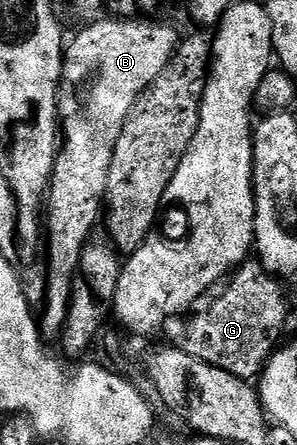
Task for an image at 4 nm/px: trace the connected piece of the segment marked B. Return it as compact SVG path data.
M101 20L81 32L64 49L66 85L77 88L89 80L89 93L85 100L77 96L74 108L63 112L63 150L58 151L57 165L53 167L53 178L47 193L47 248L49 244L49 276L45 280L45 300L39 312L39 329L42 337L60 337L65 320L69 317L69 302L73 299L73 277L81 266L81 252L94 235L93 226L102 219L103 201L107 190L107 178L111 158L115 154L115 142L125 125L125 119L139 94L162 75L177 50L179 35L165 24L144 24L141 20Z

